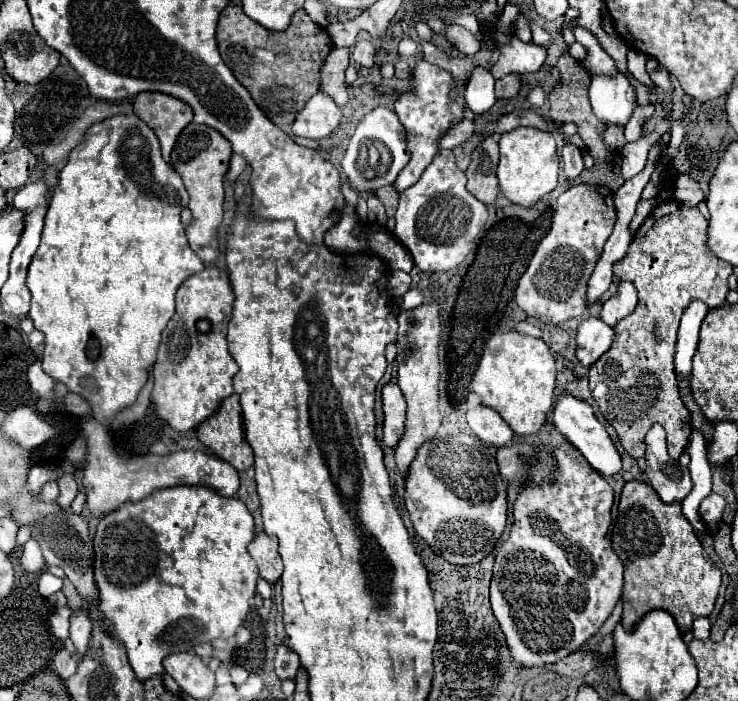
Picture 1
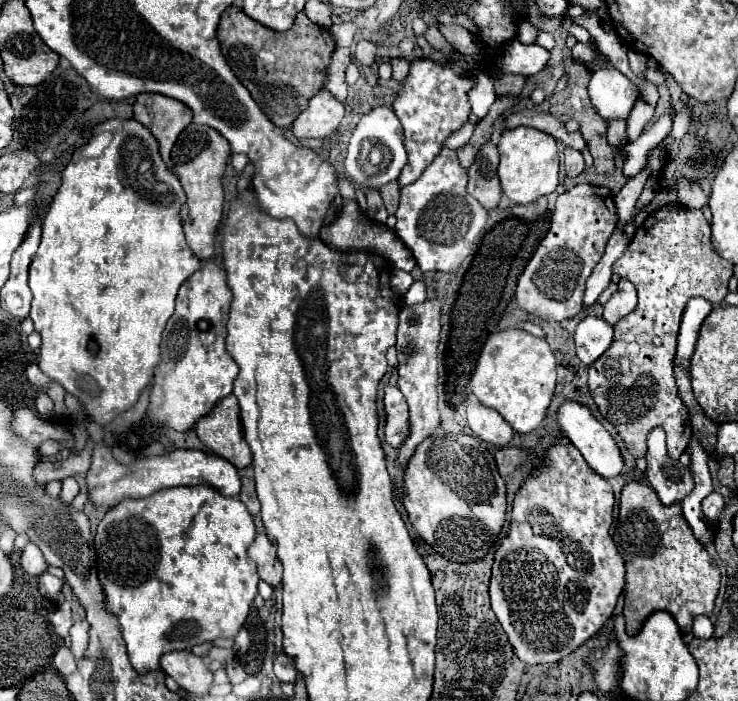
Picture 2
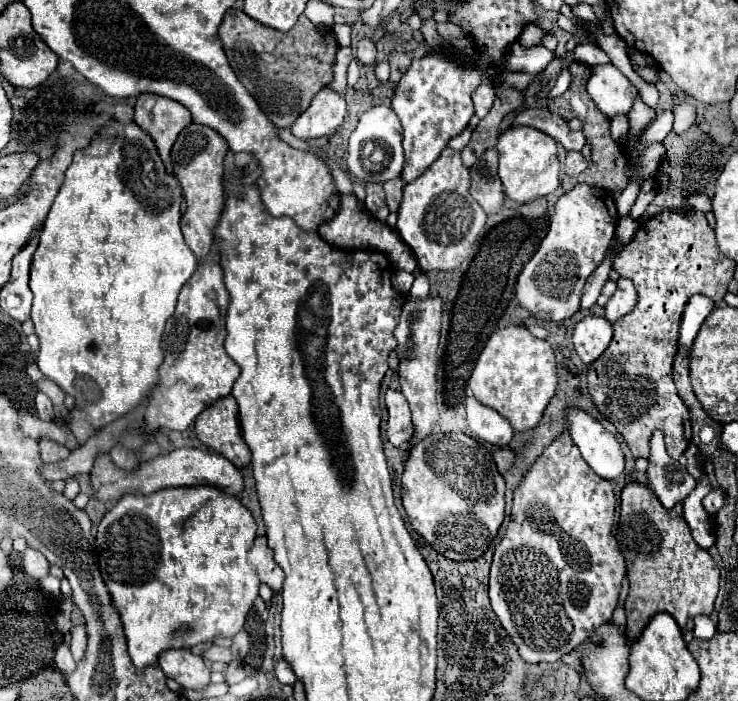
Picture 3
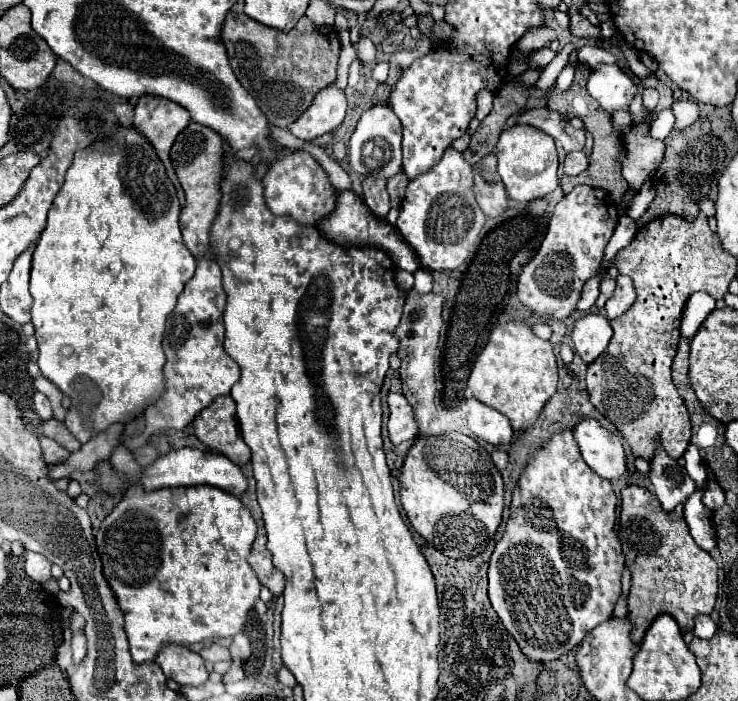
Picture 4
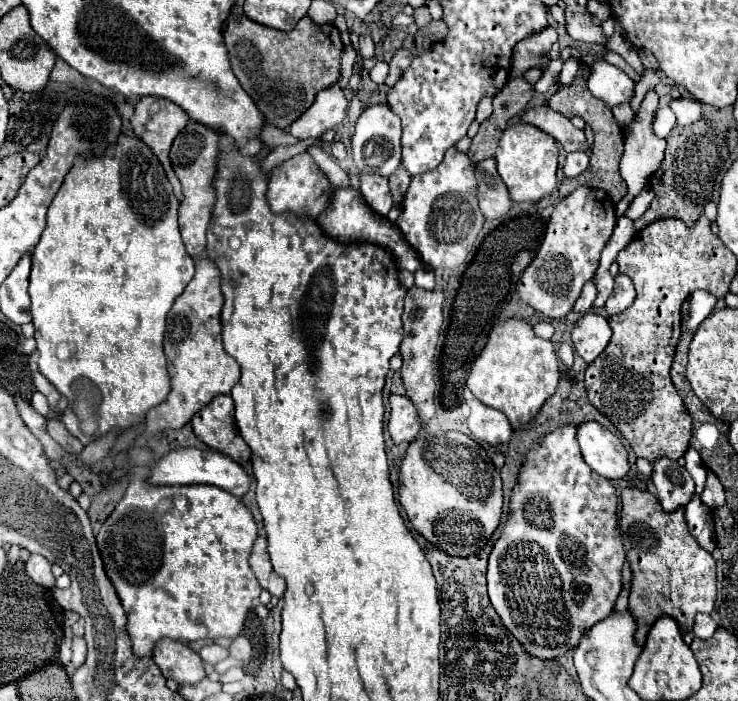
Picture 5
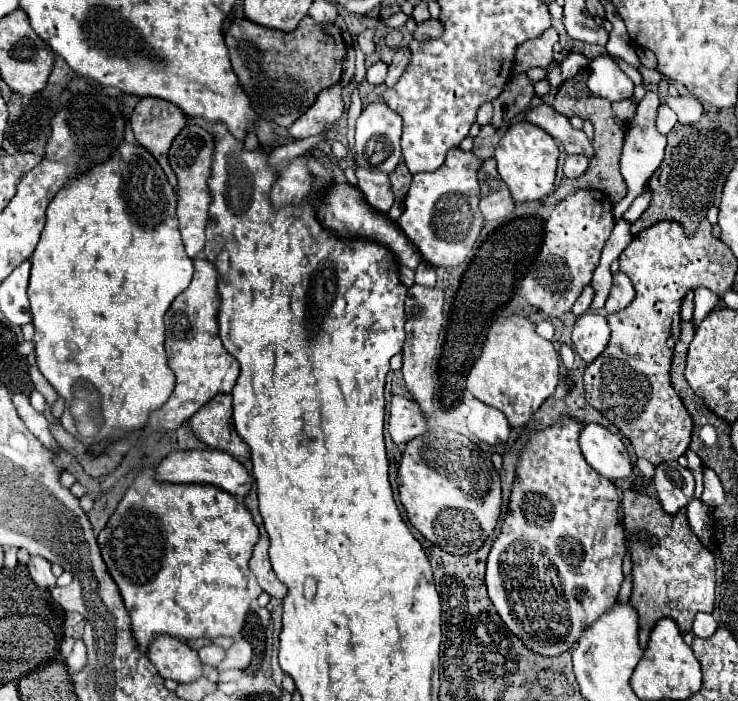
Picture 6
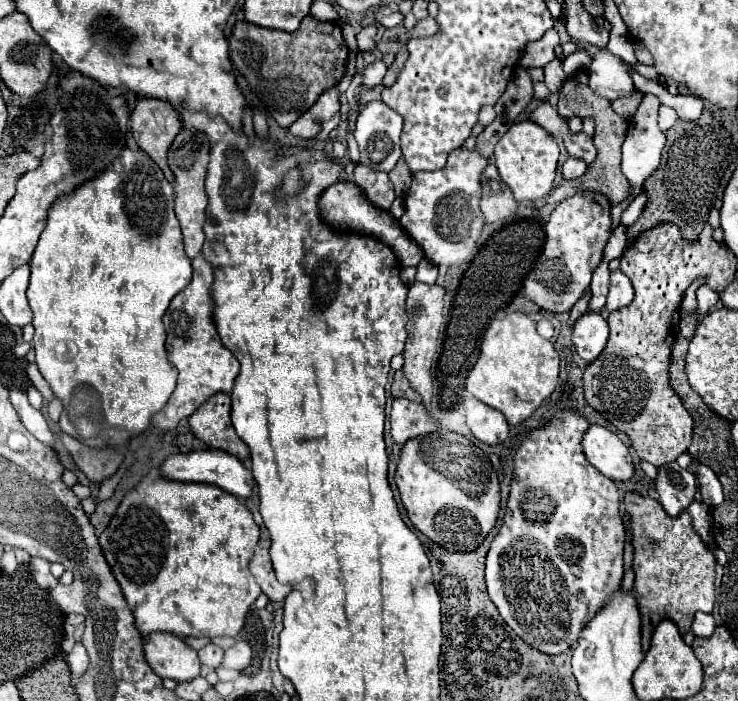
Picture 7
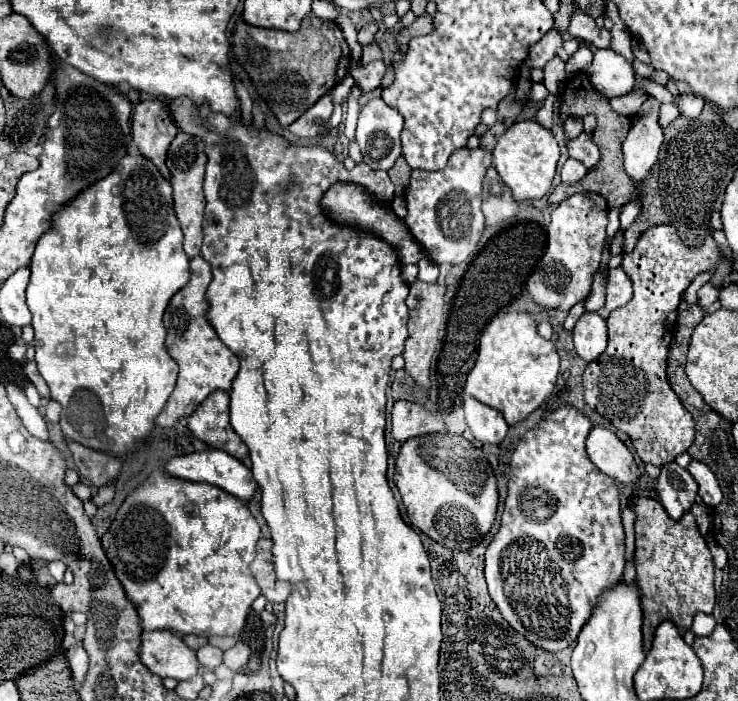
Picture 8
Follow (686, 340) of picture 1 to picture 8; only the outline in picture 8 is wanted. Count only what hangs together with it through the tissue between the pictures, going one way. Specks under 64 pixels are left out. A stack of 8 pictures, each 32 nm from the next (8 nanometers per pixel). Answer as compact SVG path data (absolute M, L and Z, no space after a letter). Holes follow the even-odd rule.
M708 282L698 290L698 304L702 310L706 310L710 304L714 304L718 300L718 290Z

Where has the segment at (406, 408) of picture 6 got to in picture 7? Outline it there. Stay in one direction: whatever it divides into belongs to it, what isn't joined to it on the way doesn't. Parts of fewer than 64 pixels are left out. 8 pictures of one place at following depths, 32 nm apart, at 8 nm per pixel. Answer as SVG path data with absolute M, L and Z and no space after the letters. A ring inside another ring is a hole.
M394 398L390 412L390 434L396 444L404 444L410 438L428 434L436 428L436 422L418 402L406 398Z

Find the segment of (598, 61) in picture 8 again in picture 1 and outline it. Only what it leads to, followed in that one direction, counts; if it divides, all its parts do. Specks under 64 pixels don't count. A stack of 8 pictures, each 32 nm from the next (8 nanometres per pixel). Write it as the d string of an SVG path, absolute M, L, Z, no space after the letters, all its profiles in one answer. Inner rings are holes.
M596 76L590 82L590 104L596 118L606 126L624 128L634 112L636 90L626 76Z

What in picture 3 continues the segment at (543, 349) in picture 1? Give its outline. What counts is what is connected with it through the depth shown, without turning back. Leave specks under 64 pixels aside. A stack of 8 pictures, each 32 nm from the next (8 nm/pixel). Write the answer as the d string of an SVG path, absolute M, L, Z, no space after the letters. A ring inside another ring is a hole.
M508 326L488 338L468 386L484 406L498 410L516 432L528 432L542 420L544 410L554 396L556 382L558 376L552 346L546 340L532 336L524 326Z

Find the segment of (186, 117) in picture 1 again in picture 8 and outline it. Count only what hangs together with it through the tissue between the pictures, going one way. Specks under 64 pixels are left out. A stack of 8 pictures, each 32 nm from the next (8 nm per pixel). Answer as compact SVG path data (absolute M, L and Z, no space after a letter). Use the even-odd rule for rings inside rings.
M144 100L136 104L132 112L132 138L138 150L160 168L164 178L170 178L166 168L166 150L176 134L178 128L172 112L162 100Z

